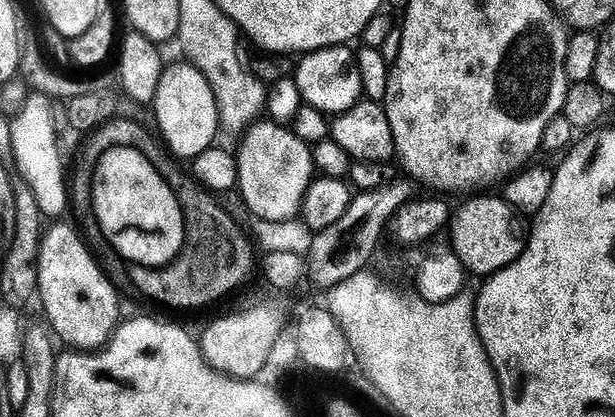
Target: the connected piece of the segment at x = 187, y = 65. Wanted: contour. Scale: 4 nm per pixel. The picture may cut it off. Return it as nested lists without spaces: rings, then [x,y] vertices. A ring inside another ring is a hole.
[[[187,60],[179,61],[161,69],[160,83],[156,88],[156,97],[150,103],[150,110],[154,115],[154,124],[156,120],[156,126],[160,129],[159,137],[163,145],[177,159],[193,160],[212,148],[217,141],[215,138],[216,129],[220,126],[220,110],[210,84],[198,72],[198,68]]]

